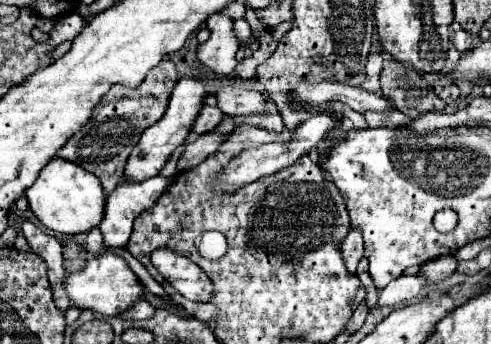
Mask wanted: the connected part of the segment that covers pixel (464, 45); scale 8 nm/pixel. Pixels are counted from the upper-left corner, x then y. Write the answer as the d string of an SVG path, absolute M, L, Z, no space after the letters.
M460 28L460 30L456 30L456 32L454 32L452 44L456 46L456 50L458 50L460 54L464 54L464 52L468 52L468 50L472 48L472 36Z

